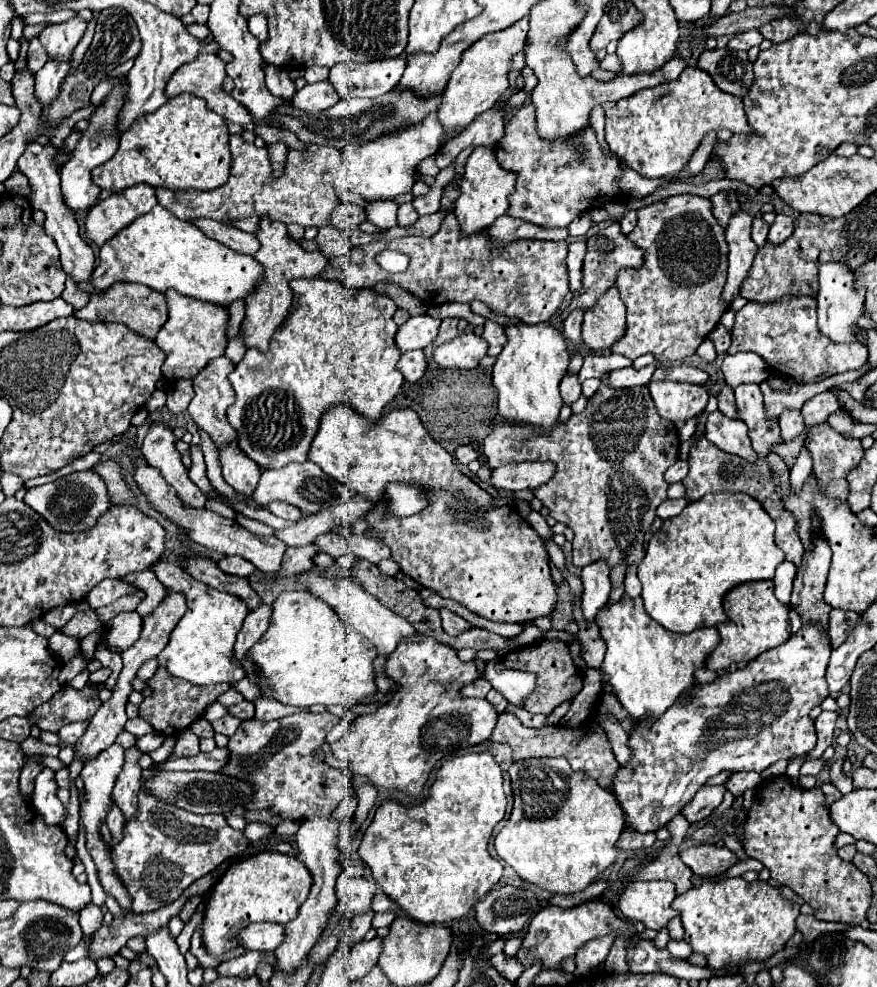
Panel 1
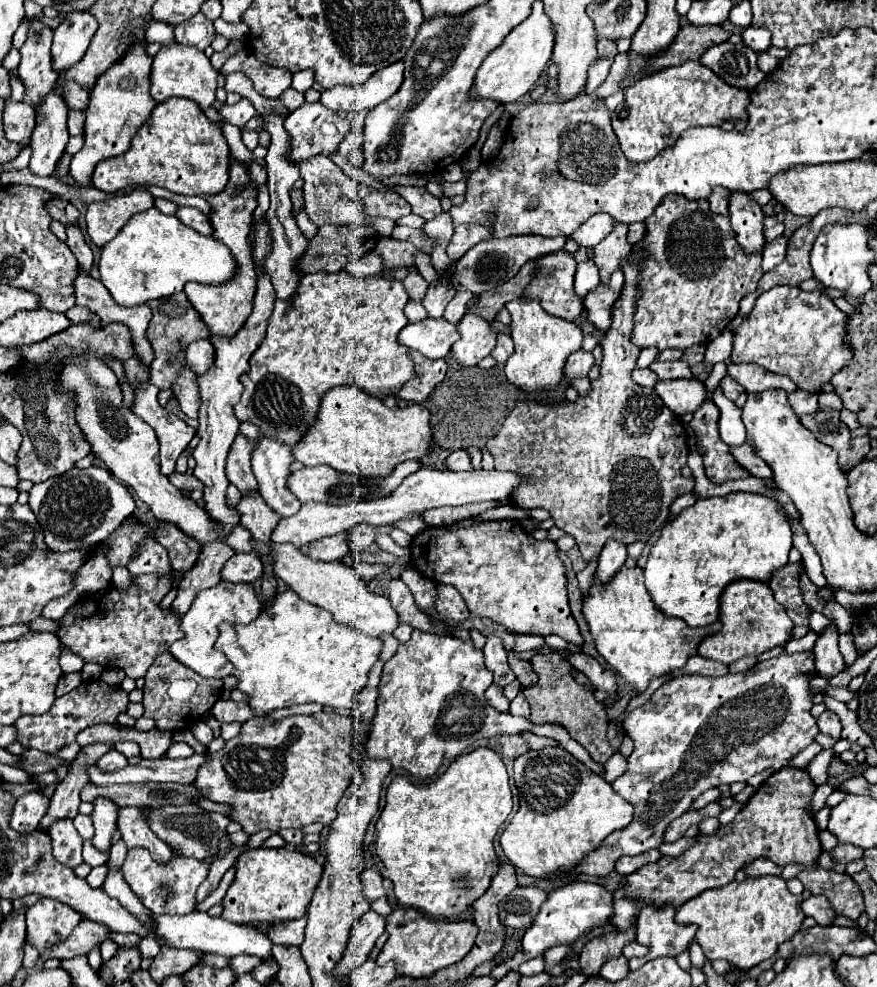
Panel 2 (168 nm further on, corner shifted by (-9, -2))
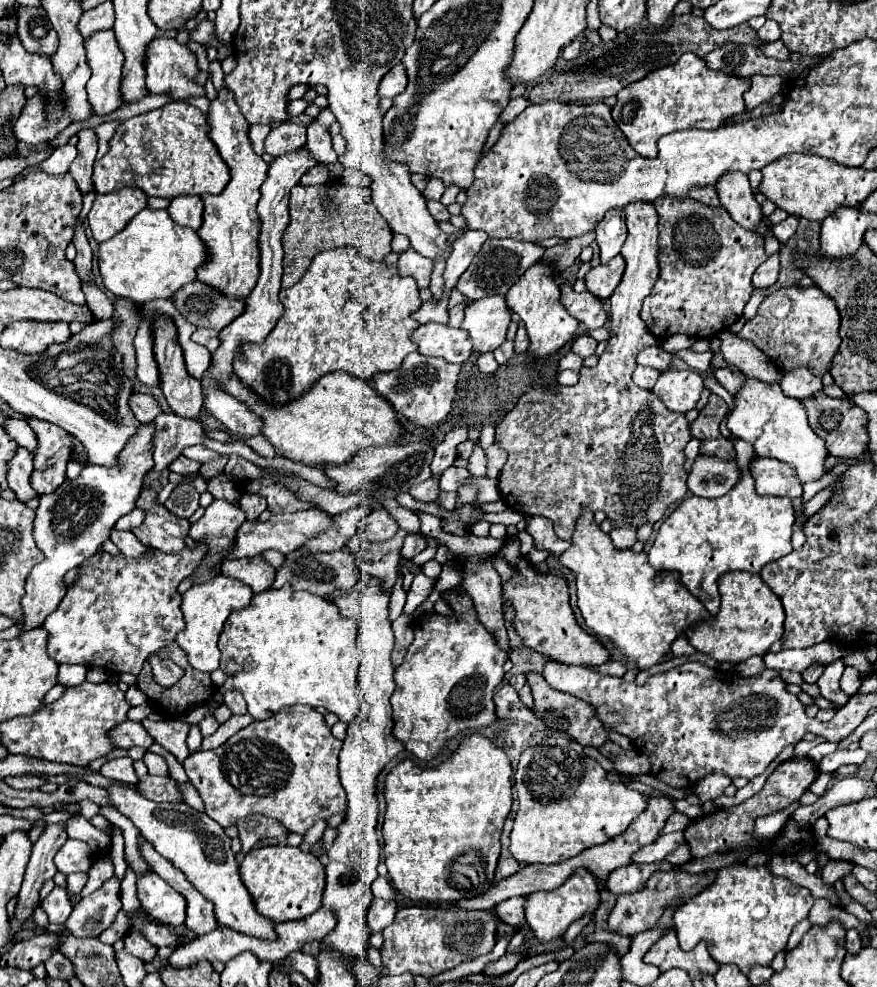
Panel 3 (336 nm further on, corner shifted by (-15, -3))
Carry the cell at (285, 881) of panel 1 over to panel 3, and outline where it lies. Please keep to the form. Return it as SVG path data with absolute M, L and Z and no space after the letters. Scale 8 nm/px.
M274 845L252 849L240 861L240 875L254 899L254 907L258 909L258 913L274 919L276 923L304 919L322 907L320 901L326 877L324 865L318 861L316 855L306 853L300 847Z

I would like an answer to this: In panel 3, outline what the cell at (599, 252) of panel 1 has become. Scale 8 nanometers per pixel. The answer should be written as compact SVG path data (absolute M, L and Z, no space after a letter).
M624 211L606 213L600 225L596 225L596 243L600 245L600 261L608 263L620 253L626 241L626 217Z

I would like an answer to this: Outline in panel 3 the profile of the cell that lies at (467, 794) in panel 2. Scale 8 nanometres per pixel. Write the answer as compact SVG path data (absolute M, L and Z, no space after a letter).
M468 735L458 749L436 767L420 767L410 759L400 761L386 775L384 799L384 853L394 887L408 899L458 901L486 893L494 883L500 857L500 831L512 807L512 765L508 755L484 735Z

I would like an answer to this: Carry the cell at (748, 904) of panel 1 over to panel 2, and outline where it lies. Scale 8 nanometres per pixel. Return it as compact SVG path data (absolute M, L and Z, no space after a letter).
M780 876L746 878L744 882L730 882L694 896L678 908L676 922L698 926L696 940L704 944L708 960L724 958L740 970L746 970L772 958L778 946L800 930L804 920L800 902L798 896L788 892L786 880Z

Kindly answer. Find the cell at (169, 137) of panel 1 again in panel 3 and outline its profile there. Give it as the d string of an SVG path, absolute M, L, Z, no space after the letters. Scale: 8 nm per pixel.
M168 101L160 109L124 121L108 145L108 153L94 163L96 193L138 187L148 197L174 199L178 195L218 195L230 181L228 165L208 137L204 113L186 101Z

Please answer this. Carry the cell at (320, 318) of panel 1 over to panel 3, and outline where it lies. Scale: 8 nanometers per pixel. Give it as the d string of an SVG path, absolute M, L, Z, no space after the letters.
M340 247L318 253L300 281L294 287L280 291L280 301L284 305L284 315L266 341L240 347L240 357L236 357L234 365L234 373L270 403L298 399L316 379L338 369L370 383L374 373L398 369L404 357L416 351L416 343L410 341L412 329L418 325L412 319L412 313L422 305L416 281L412 277L402 277L396 265L368 261L358 249Z

